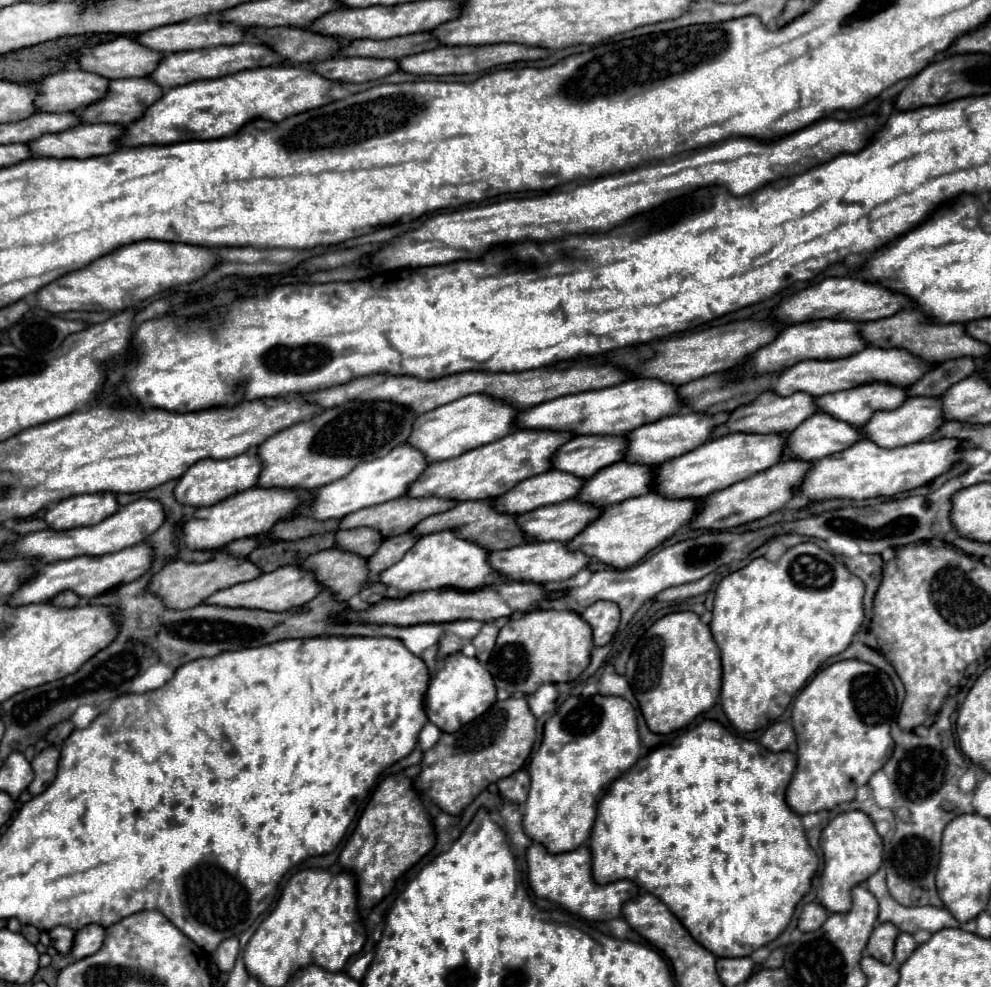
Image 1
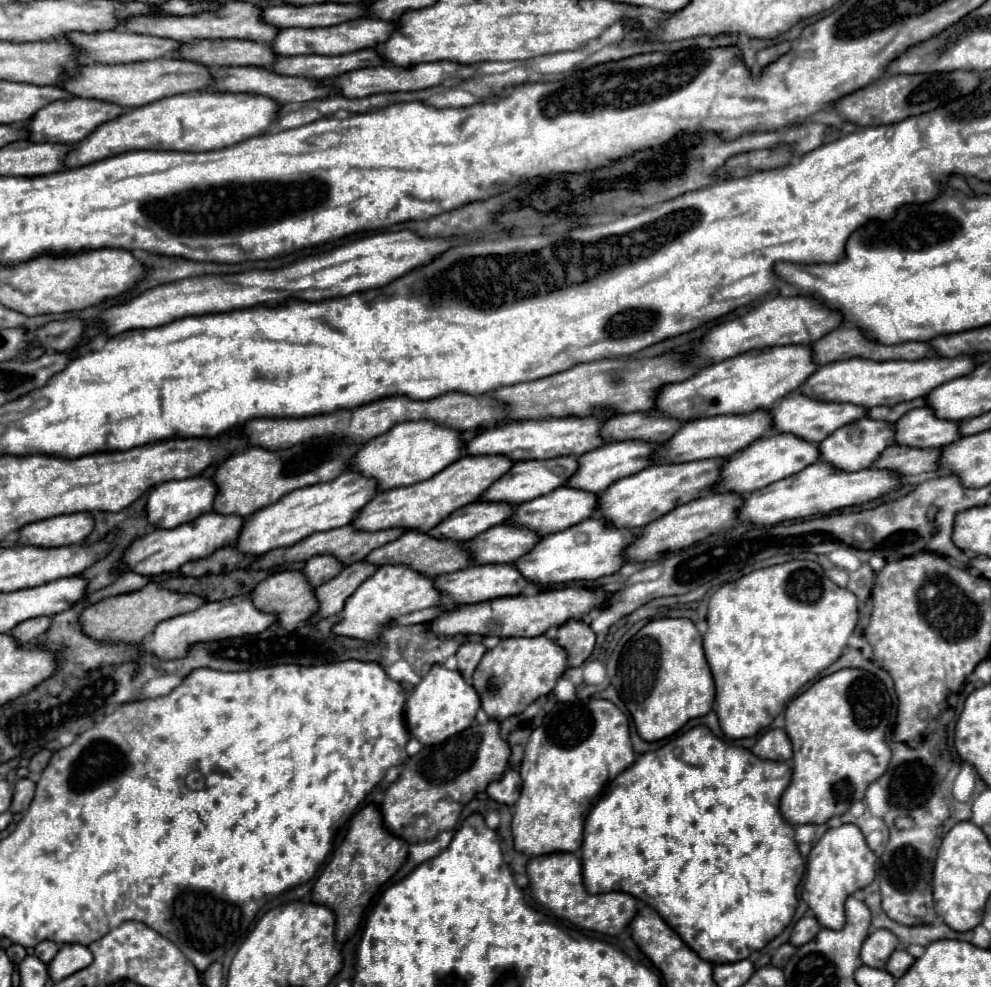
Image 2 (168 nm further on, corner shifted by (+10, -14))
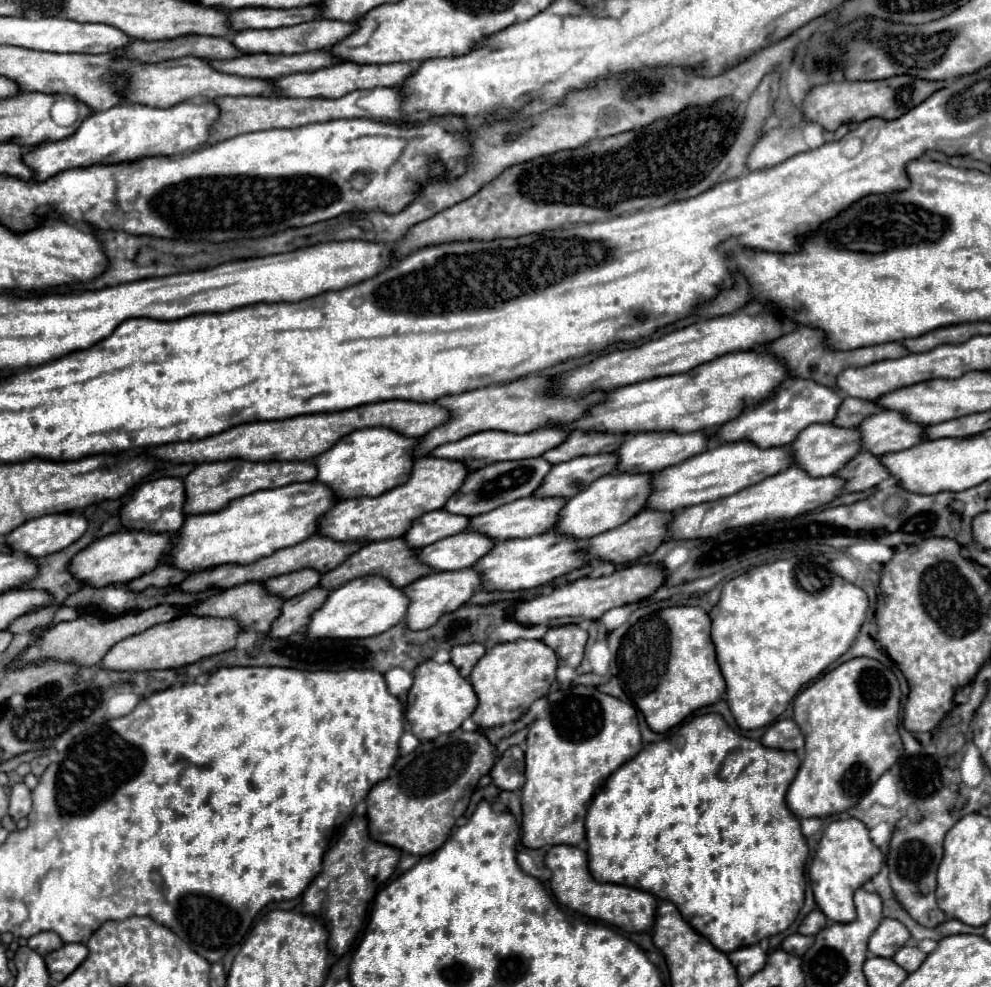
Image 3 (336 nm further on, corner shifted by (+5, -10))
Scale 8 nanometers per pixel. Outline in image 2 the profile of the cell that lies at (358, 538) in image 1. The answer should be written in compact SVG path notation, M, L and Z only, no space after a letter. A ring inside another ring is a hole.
M316 555L316 557L308 559L304 571L306 571L310 583L314 587L318 587L318 585L334 579L334 575L340 575L344 571L344 567L346 565L334 555Z

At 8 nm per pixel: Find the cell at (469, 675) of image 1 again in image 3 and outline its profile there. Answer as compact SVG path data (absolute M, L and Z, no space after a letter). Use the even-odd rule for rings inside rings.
M429 659L413 669L413 685L407 695L405 719L411 725L411 733L419 741L435 739L439 735L459 729L463 719L471 717L475 707L477 707L477 695L471 683L459 675L453 663L439 665L433 659Z

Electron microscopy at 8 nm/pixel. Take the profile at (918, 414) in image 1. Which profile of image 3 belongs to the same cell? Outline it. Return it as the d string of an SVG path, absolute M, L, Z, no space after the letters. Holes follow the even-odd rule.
M831 423L823 425L811 425L805 427L797 437L795 443L789 445L793 453L793 463L801 467L811 477L827 477L837 473L849 459L853 459L857 453L861 453L861 435L857 429L841 429Z

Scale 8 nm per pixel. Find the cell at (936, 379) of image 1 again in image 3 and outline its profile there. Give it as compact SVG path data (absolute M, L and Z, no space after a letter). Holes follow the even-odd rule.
M845 397L843 403L839 405L839 411L837 411L835 419L833 419L833 425L835 427L855 427L865 417L869 417L877 411L881 411L881 409L873 403L869 403L869 401L855 399L855 397Z

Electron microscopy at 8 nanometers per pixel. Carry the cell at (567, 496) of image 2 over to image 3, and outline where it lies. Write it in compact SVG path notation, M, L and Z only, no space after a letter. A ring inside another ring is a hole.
M525 497L525 499L517 499L517 501L511 501L503 507L497 507L493 511L489 511L489 513L471 517L467 531L481 533L481 535L485 535L493 541L505 541L505 539L515 539L515 537L533 537L533 535L545 533L547 529L551 529L557 523L557 513L565 505L565 501L567 499L563 499L563 497L551 497L551 499Z

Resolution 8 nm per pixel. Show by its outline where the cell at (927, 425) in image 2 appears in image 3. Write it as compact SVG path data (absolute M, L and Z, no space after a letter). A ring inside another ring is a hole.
M879 411L857 425L861 433L861 449L873 455L903 451L923 441L923 425L907 421L897 411Z

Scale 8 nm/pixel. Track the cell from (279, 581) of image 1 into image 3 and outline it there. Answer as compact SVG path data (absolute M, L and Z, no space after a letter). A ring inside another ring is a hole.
M183 615L173 621L155 625L143 633L127 637L101 659L99 667L107 671L153 671L153 669L179 669L197 663L205 657L229 651L235 647L239 635L239 623L235 619L211 619Z

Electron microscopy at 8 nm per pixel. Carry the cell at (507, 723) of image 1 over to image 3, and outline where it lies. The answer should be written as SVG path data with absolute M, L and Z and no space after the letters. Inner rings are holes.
M461 729L449 733L449 743L447 735L441 735L421 743L413 753L401 755L395 761L391 775L367 793L371 839L415 857L437 851L451 835L457 819L465 813L477 781L491 771L493 763L495 747L487 737L477 731L465 733Z

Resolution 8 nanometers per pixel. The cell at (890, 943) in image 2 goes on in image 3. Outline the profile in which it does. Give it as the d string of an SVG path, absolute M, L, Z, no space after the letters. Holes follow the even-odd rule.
M883 919L869 939L869 953L875 957L893 957L899 947L909 943L911 935L897 919Z

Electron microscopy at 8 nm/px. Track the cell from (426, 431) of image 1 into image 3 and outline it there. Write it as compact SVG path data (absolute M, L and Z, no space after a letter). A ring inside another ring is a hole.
M385 427L361 429L343 435L331 449L313 459L317 477L315 483L327 485L337 499L377 497L399 483L405 483L413 465L413 445L417 439L405 437Z

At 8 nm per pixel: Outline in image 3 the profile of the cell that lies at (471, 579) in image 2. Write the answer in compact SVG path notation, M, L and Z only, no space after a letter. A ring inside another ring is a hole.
M461 569L461 571L439 571L439 573L431 573L425 575L421 579L417 579L415 583L409 583L403 593L409 599L409 607L407 607L407 615L405 615L405 625L413 631L419 629L429 629L431 625L437 623L437 619L445 613L451 613L455 609L459 609L463 603L469 601L469 597L481 587L481 577L473 571L473 569Z

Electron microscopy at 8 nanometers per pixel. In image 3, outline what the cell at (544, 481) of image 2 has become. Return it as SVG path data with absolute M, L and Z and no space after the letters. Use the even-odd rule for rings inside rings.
M533 457L533 459L521 459L521 461L503 461L503 463L493 463L487 465L479 471L473 471L467 475L463 481L461 489L451 495L451 499L443 505L443 509L451 515L465 515L465 517L475 517L487 511L493 511L505 503L511 503L521 497L529 497L543 481L551 465L543 457Z

